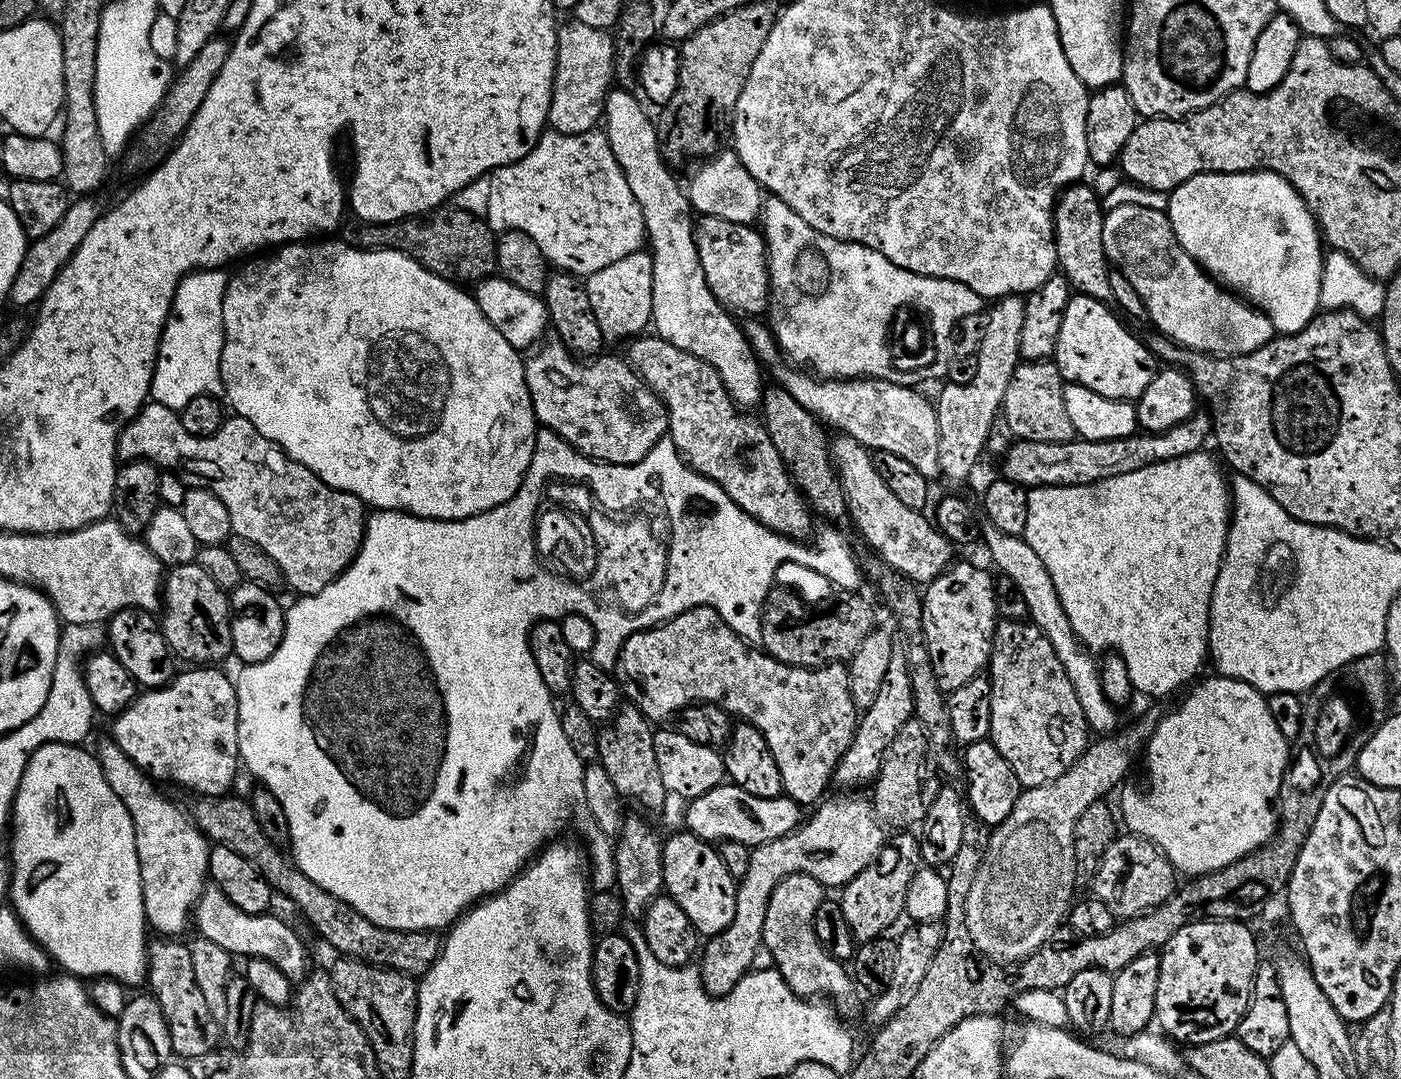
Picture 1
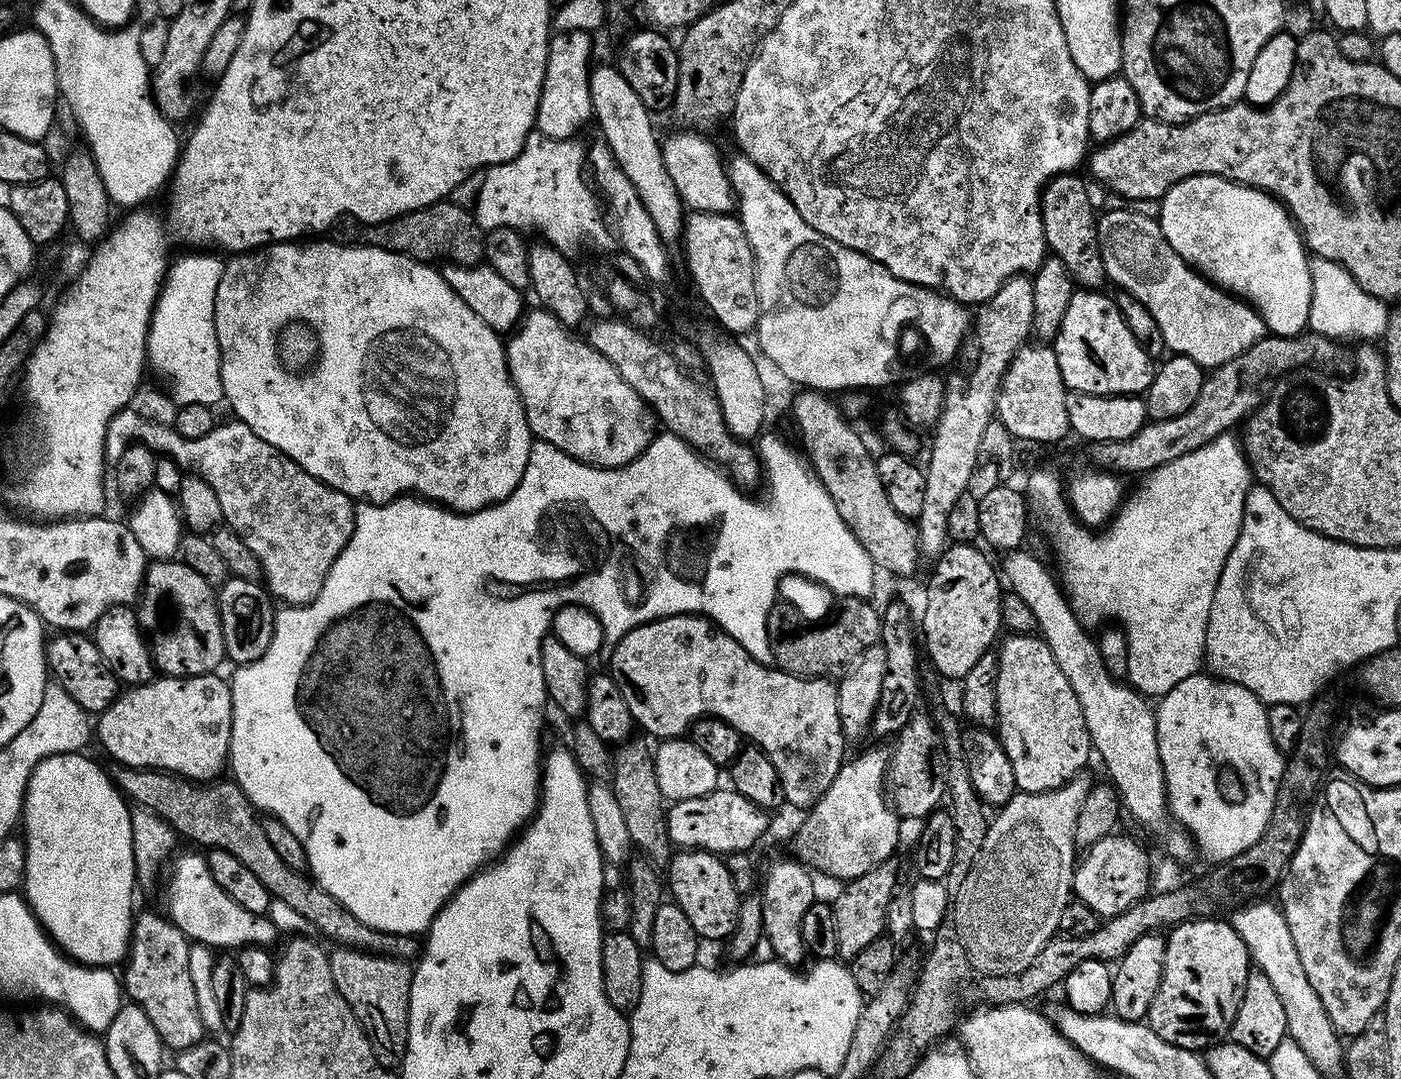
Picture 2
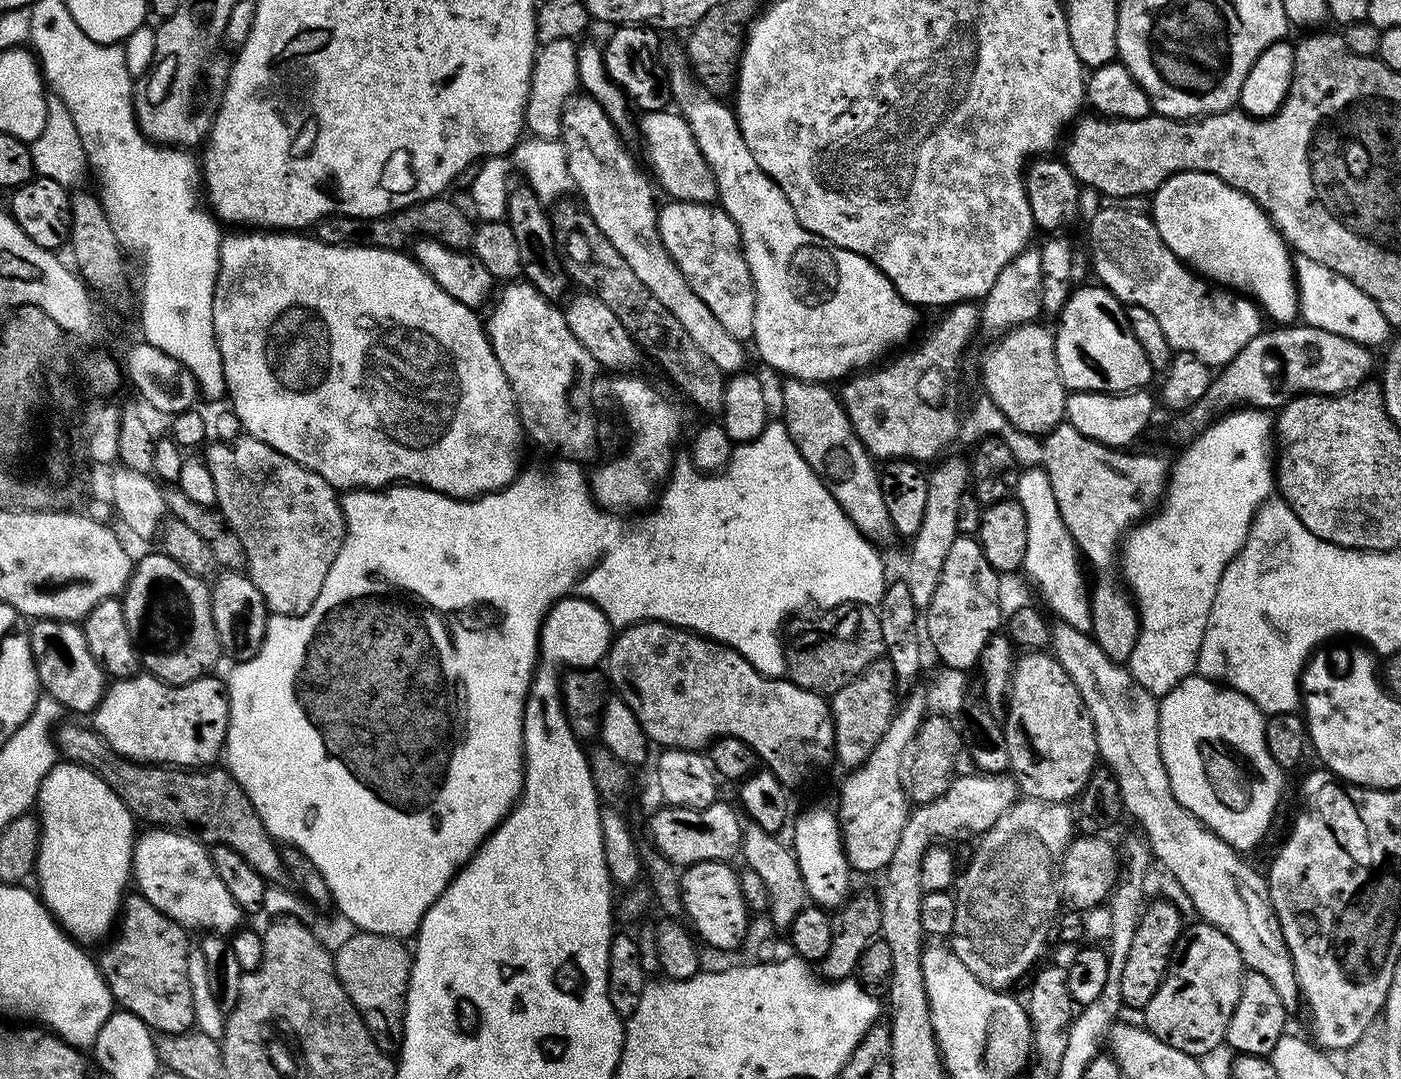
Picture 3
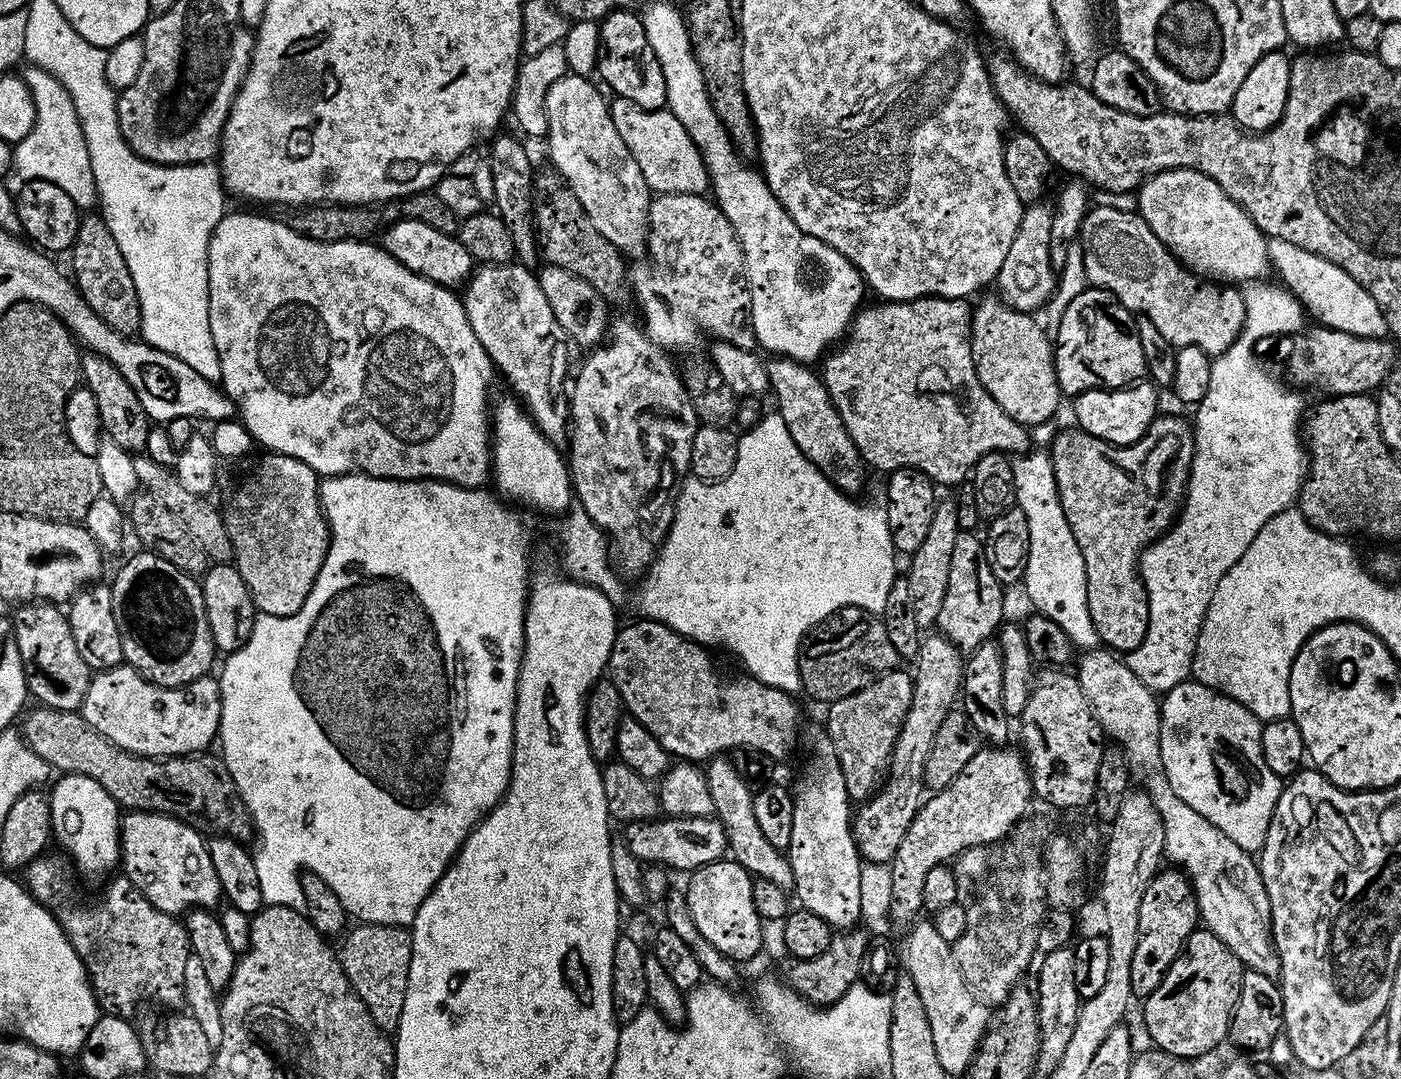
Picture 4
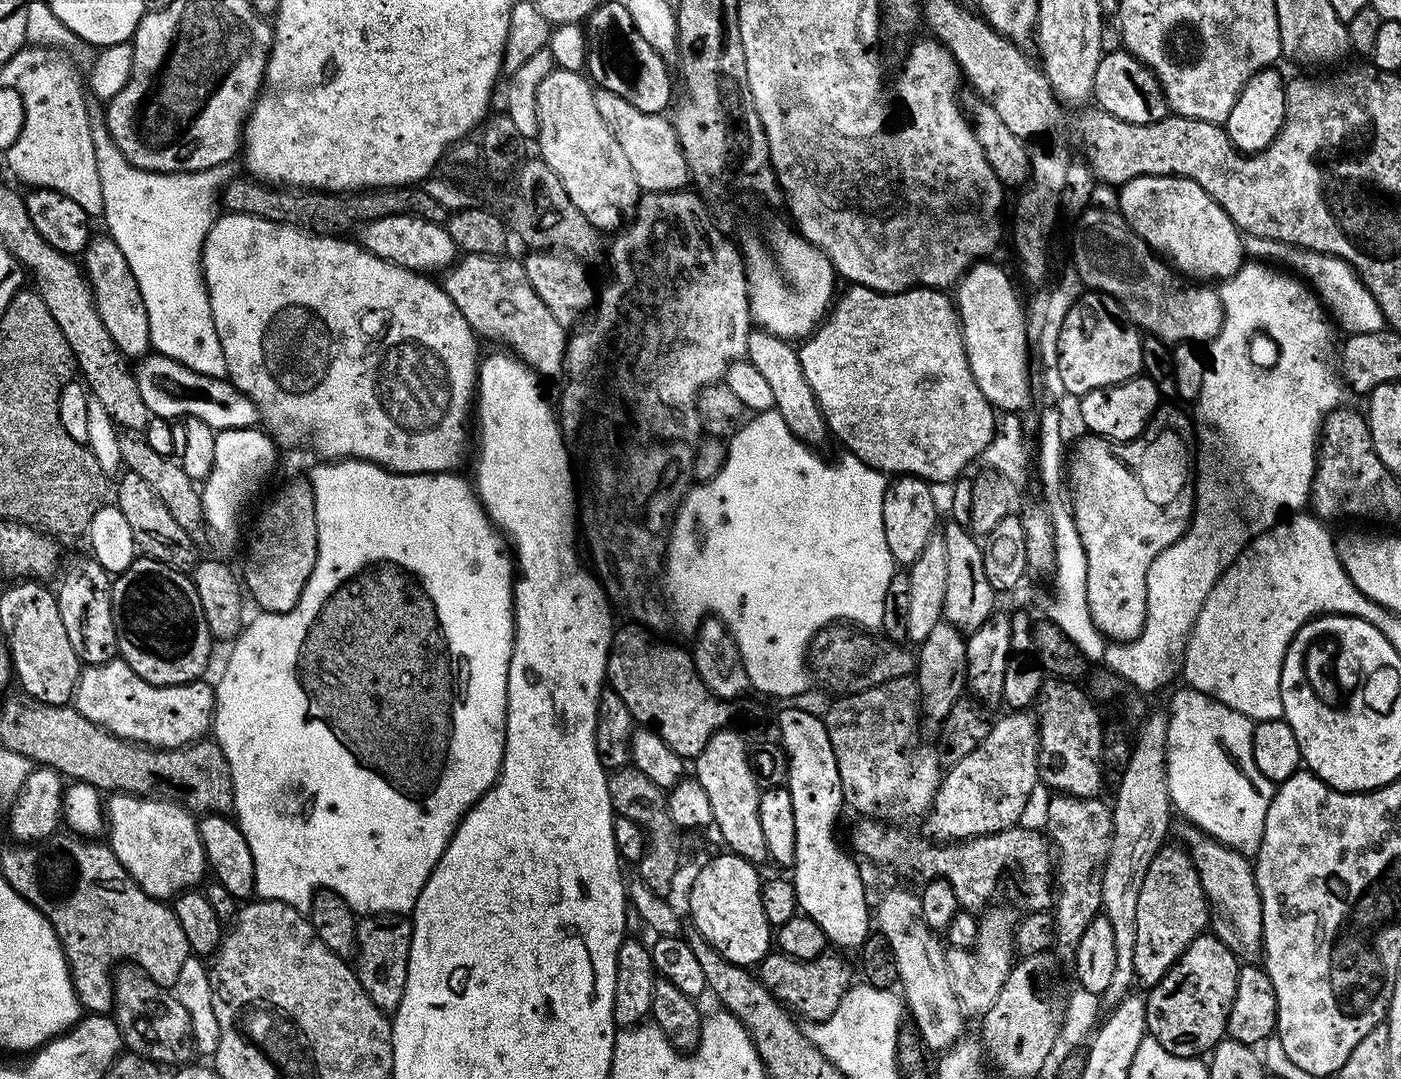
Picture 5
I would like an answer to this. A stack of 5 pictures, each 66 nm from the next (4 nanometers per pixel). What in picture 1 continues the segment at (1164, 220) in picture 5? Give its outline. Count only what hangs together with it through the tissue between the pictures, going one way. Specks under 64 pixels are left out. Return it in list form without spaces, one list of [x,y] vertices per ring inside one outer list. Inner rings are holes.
[[[1273,172],[1198,174],[1170,193],[1167,213],[1182,250],[1186,250],[1186,254],[1190,254],[1213,280],[1238,290],[1245,301],[1268,315],[1277,333],[1300,332],[1317,315],[1321,307],[1326,252],[1322,247],[1322,233],[1316,217],[1290,182]]]

